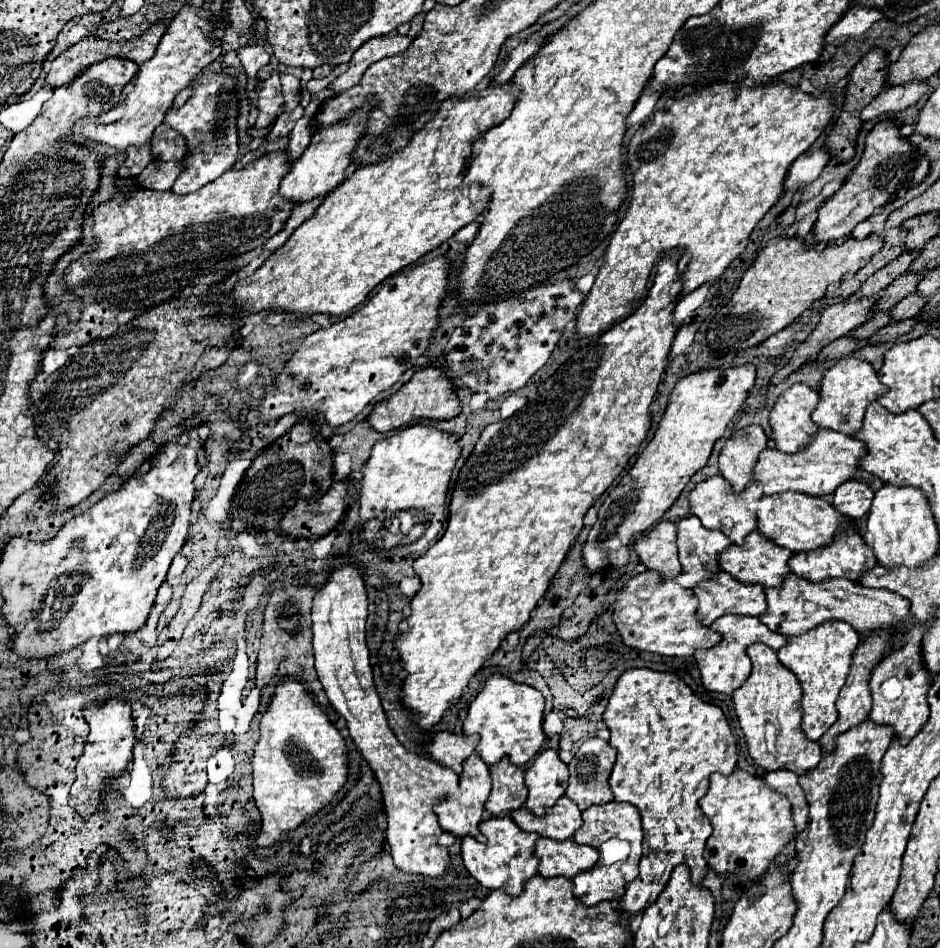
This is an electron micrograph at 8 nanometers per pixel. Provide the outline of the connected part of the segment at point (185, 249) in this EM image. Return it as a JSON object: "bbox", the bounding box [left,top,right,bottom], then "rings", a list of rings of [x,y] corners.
{"bbox":[64,151,296,309],"rings":[[[274,151],[262,155],[242,169],[230,167],[218,181],[212,181],[188,195],[176,195],[174,191],[140,189],[130,199],[116,197],[108,203],[102,203],[94,211],[94,233],[98,245],[94,251],[86,253],[82,259],[68,267],[64,275],[68,293],[74,293],[84,303],[98,303],[102,299],[108,299],[118,309],[148,309],[152,305],[168,301],[182,287],[182,283],[186,285],[194,277],[224,269],[236,257],[262,247],[284,227],[296,205],[290,203],[290,199],[282,199],[278,195],[280,181],[288,175],[288,171],[288,153]]]}

